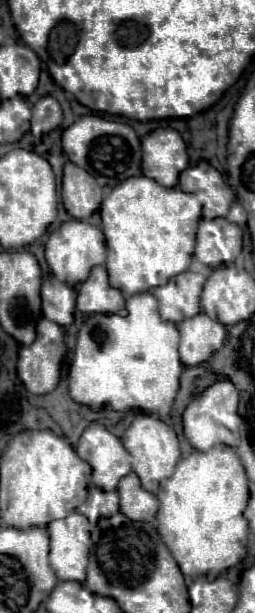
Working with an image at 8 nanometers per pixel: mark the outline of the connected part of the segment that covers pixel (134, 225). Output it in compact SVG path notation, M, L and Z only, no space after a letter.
M134 176L114 186L100 206L102 230L108 242L106 270L110 276L110 284L122 290L124 294L132 296L140 292L150 292L152 288L166 284L170 278L186 272L192 260L192 252L194 252L196 228L200 220L207 219L202 216L202 210L204 210L202 194L182 192L178 188L166 190L164 186L158 186L158 182L146 176Z

